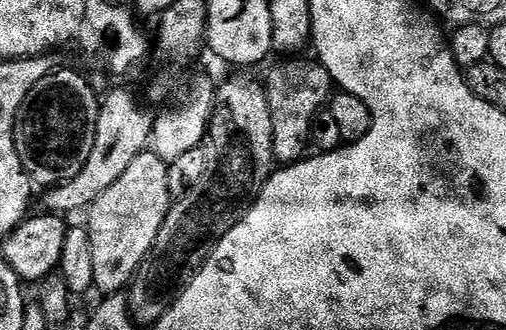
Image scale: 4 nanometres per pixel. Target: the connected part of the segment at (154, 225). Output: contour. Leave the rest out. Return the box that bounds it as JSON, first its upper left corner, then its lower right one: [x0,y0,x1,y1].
[87,149,171,296]

